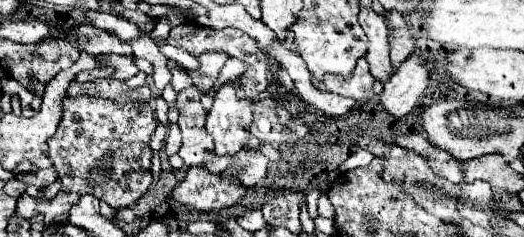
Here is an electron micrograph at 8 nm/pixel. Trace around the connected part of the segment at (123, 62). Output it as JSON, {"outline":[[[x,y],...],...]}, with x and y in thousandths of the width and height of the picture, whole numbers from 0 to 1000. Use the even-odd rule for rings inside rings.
{"outline":[[[200,232],[200,266],[219,283],[216,333],[239,342],[239,333],[254,325],[258,308],[265,308],[265,291],[254,274],[254,257],[250,257],[246,241],[231,241],[231,232]]]}

